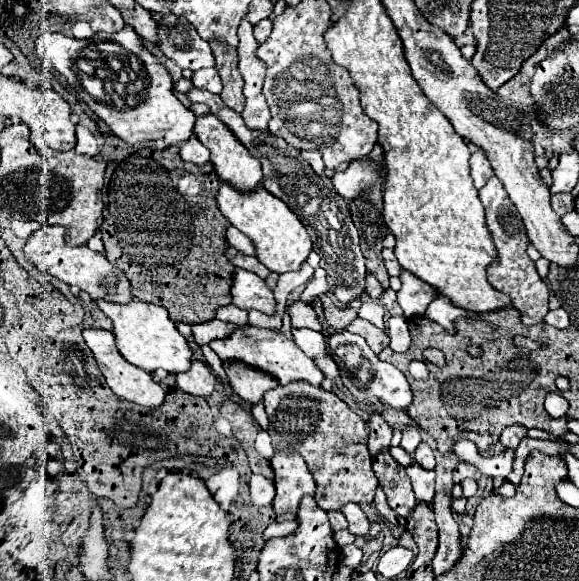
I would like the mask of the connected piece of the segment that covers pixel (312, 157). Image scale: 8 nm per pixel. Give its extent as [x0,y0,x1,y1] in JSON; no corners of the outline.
[301,150,325,176]

